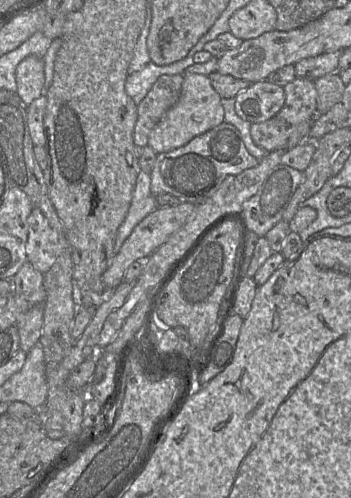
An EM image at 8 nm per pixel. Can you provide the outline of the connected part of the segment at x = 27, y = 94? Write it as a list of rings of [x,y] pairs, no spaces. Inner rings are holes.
[[[36,55],[25,57],[16,68],[16,94],[28,106],[45,94],[44,60]]]

